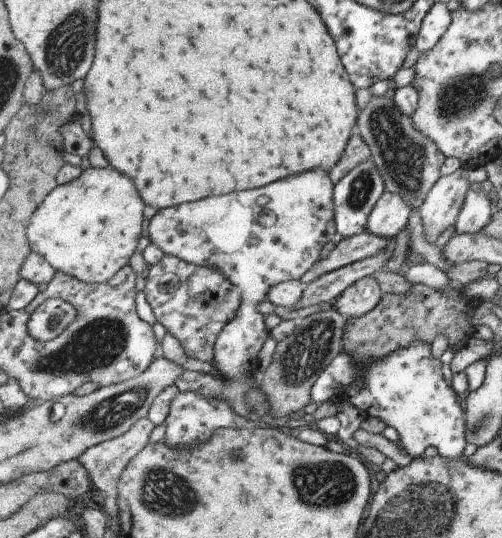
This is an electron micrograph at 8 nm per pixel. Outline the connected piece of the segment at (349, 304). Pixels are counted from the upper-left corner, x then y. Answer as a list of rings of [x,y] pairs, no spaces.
[[[370,275],[347,288],[333,306],[345,317],[358,319],[372,312],[381,302],[383,295],[380,282]]]

